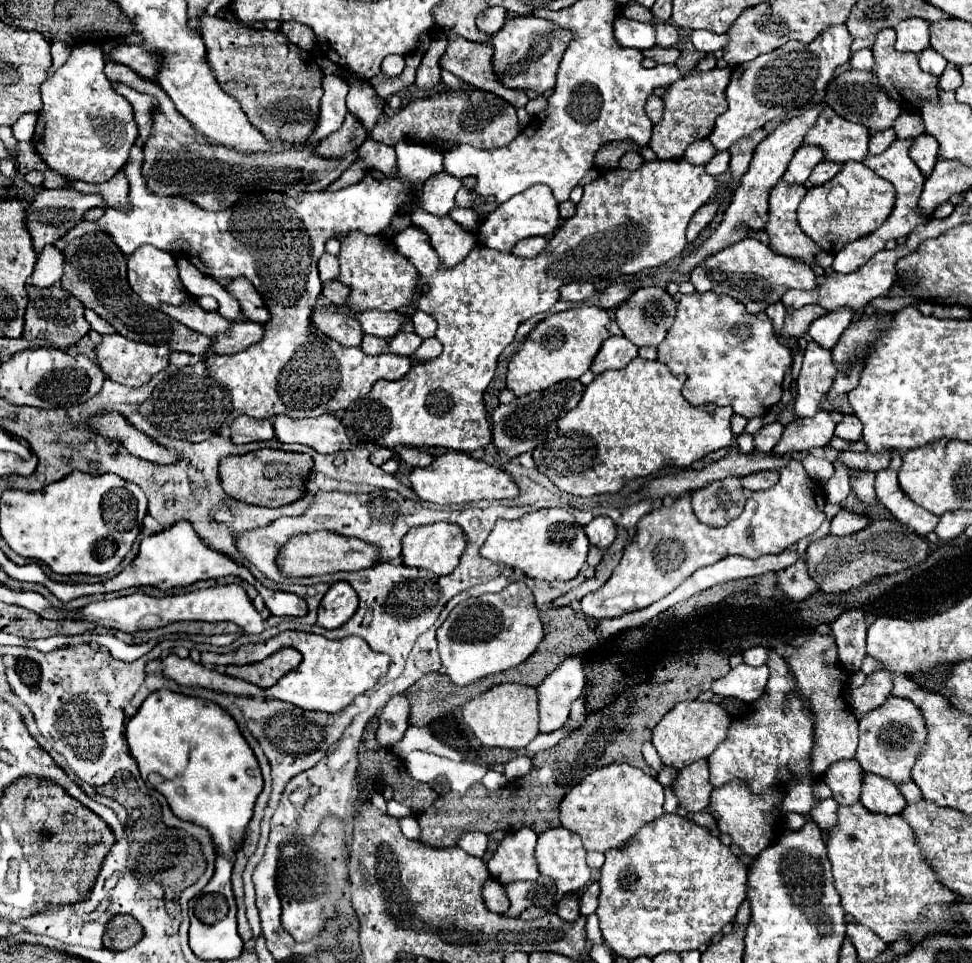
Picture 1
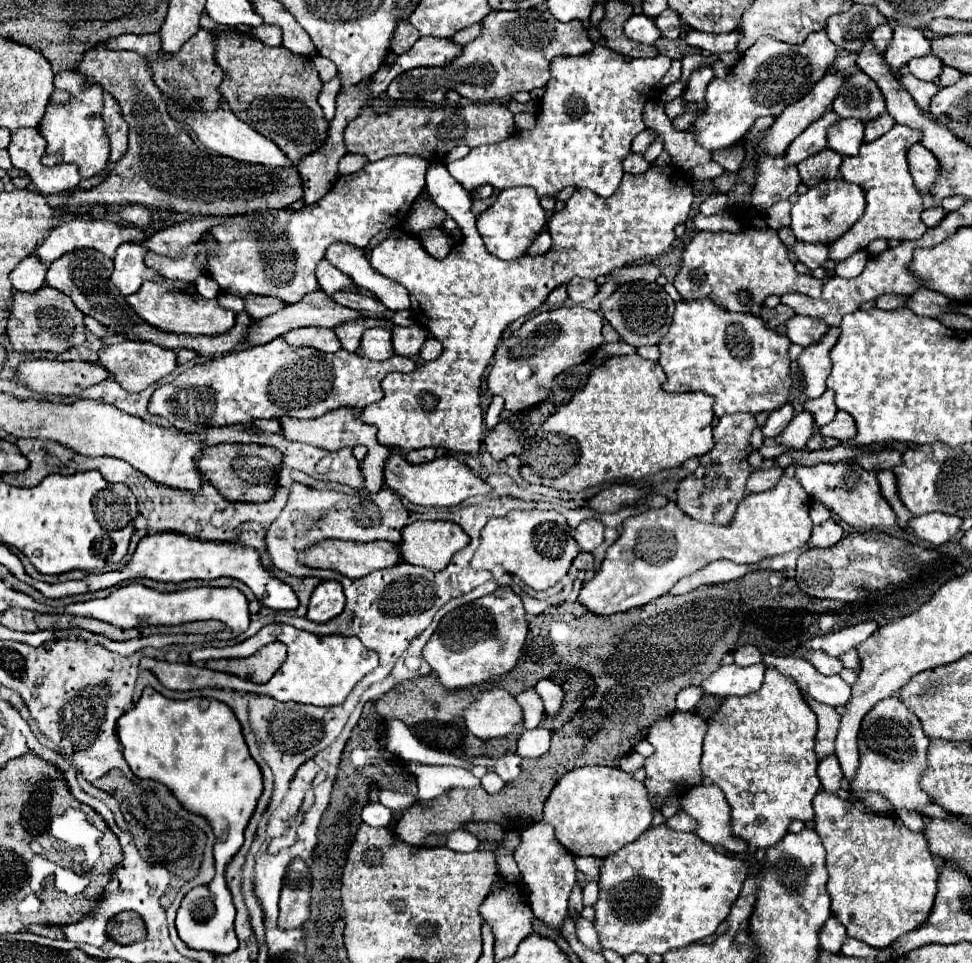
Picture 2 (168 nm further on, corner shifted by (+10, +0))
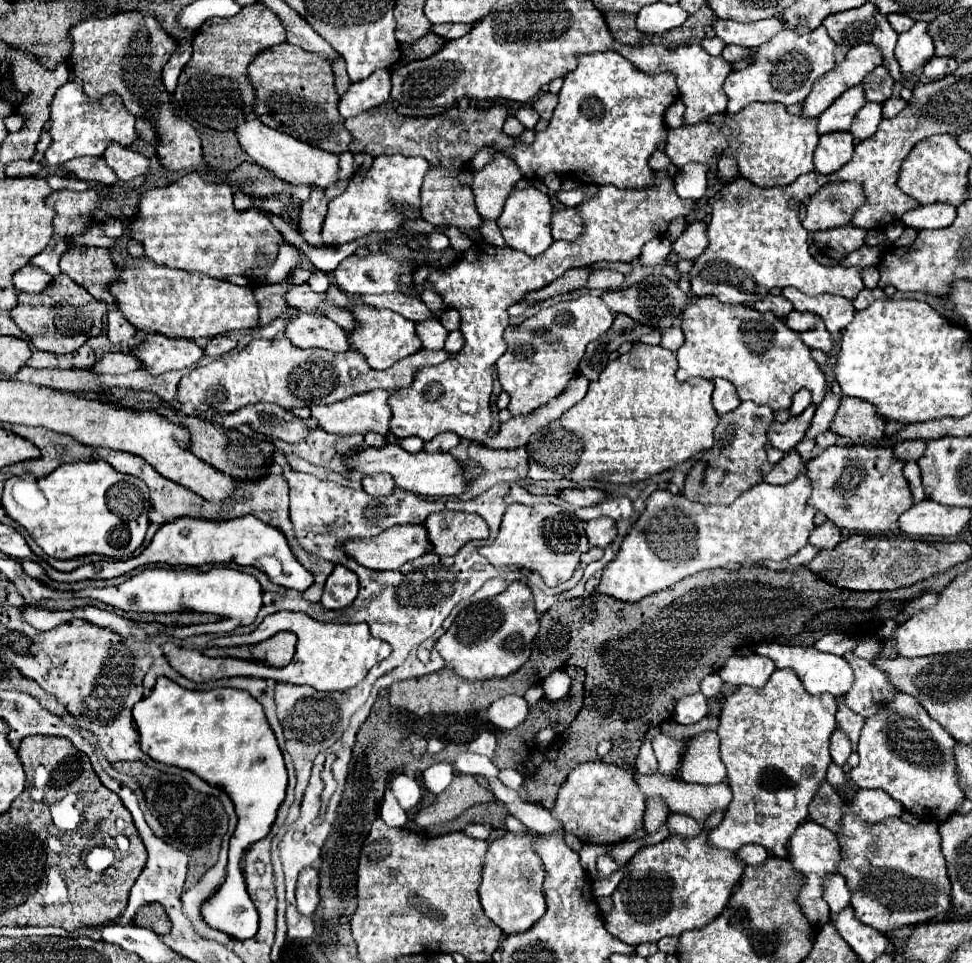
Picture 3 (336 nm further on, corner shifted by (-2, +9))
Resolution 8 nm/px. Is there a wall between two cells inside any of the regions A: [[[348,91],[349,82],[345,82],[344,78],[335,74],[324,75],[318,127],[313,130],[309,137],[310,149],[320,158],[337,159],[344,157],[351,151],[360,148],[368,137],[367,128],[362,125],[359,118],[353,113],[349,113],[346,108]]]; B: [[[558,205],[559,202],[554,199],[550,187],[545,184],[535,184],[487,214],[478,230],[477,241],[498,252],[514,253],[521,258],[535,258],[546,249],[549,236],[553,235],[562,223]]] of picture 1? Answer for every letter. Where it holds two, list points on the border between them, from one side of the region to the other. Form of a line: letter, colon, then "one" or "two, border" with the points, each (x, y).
A: two, border (348, 113), (344, 115), (339, 127), (310, 146)
B: two, border (548, 237), (544, 235), (526, 237), (512, 249), (513, 252)

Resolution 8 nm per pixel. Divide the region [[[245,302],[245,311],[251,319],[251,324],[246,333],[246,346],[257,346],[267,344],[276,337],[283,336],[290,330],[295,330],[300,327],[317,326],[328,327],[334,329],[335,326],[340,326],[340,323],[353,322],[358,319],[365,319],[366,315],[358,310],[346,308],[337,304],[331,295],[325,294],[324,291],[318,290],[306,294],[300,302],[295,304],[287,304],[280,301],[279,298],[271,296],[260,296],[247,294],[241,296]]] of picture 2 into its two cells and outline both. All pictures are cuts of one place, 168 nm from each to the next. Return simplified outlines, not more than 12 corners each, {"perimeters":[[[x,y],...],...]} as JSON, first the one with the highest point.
{"perimeters":[[[318,290],[267,318],[251,321],[246,346],[300,327],[334,329],[365,319]],[[247,294],[245,311],[262,320],[286,307],[271,296]]]}

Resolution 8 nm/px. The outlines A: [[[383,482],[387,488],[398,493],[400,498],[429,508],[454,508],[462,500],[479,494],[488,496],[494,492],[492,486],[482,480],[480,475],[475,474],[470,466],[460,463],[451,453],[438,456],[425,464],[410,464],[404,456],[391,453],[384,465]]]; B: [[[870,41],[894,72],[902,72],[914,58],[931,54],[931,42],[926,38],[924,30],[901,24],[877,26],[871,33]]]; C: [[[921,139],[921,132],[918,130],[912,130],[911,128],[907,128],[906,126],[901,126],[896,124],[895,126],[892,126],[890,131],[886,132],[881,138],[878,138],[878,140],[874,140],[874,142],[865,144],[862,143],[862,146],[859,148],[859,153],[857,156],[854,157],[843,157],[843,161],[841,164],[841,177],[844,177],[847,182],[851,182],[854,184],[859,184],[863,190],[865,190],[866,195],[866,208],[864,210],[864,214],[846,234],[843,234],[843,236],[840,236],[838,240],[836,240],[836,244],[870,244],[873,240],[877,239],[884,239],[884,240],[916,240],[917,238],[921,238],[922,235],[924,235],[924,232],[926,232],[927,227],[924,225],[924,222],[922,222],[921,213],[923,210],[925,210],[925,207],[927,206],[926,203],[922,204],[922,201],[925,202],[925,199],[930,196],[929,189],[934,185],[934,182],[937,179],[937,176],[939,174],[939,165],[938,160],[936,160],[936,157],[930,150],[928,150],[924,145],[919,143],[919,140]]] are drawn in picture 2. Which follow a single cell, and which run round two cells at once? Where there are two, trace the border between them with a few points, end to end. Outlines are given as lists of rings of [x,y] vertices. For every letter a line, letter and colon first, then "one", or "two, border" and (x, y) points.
A: one
B: two, border (893, 24), (891, 38), (883, 55)
C: two, border (918, 143), (915, 143), (907, 151), (906, 163), (915, 188), (924, 199)

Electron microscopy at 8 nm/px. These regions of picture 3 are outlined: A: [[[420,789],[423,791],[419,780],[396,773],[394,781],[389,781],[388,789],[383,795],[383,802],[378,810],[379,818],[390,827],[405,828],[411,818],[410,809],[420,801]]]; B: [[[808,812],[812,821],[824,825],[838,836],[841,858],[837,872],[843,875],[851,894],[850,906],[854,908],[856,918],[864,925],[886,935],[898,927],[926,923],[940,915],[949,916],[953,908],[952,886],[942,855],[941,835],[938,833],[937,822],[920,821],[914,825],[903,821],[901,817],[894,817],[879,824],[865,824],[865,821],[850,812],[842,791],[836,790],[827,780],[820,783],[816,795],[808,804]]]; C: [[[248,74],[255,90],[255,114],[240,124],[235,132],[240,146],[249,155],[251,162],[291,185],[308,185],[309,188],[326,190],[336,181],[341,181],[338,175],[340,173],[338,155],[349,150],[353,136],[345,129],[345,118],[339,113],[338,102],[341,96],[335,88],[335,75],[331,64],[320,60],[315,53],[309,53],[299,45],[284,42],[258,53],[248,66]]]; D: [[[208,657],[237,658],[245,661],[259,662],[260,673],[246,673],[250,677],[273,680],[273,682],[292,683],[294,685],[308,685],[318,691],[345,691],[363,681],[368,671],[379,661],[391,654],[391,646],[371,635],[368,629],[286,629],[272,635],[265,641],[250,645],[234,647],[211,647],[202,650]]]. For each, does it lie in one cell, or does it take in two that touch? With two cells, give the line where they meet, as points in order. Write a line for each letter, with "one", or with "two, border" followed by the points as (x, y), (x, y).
A: two, border (388, 788), (399, 806), (408, 813)
B: two, border (845, 803), (841, 809), (842, 813), (837, 833)
C: two, border (254, 117), (256, 116), (268, 127), (285, 132), (319, 148), (334, 152), (337, 155)
D: two, border (284, 630), (290, 630), (296, 636), (294, 655), (285, 666), (277, 667), (263, 664)

